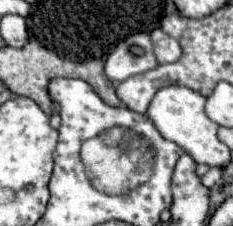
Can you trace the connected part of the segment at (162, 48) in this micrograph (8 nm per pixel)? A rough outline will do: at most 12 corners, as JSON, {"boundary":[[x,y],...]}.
{"boundary":[[160,28],[152,30],[158,64],[176,62],[180,44]]}

